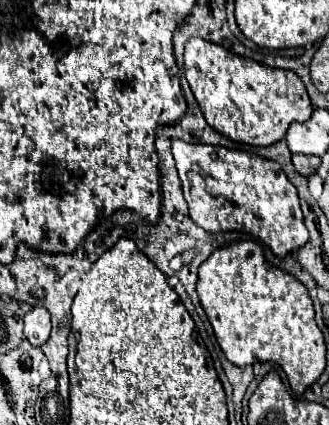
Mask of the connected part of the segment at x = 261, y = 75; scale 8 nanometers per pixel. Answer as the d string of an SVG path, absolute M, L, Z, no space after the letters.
M201 38L185 44L185 78L207 124L239 144L271 146L285 138L291 122L307 122L313 112L307 90L295 72L263 66Z

